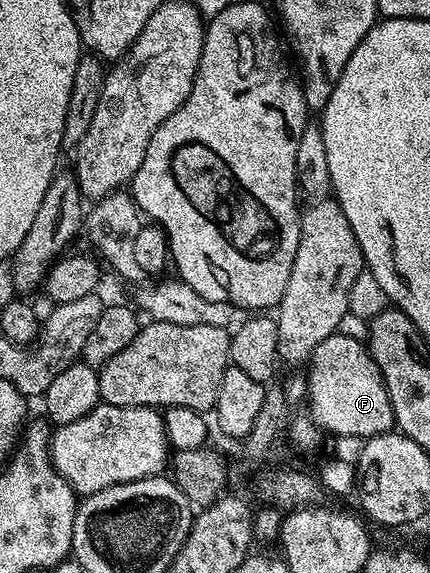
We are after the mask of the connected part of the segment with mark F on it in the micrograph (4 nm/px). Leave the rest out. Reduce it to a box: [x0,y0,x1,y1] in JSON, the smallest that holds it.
[308,333,394,440]

